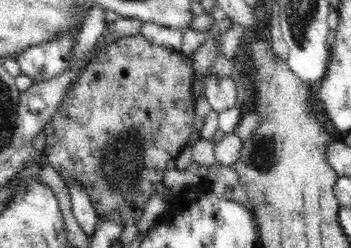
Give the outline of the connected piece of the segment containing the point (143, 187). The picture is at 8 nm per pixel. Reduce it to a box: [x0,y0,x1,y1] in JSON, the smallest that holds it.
[42,34,196,224]

